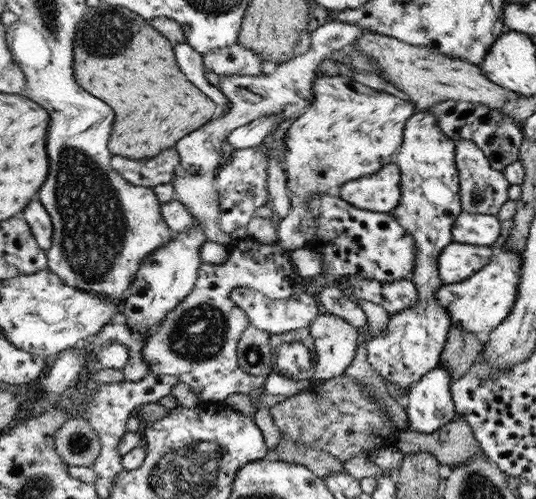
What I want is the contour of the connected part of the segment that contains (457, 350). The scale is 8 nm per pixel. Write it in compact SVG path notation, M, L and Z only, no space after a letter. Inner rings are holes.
M452 325L448 332L447 344L444 345L444 354L440 363L443 363L452 381L467 374L471 365L483 351L483 338L459 326Z

